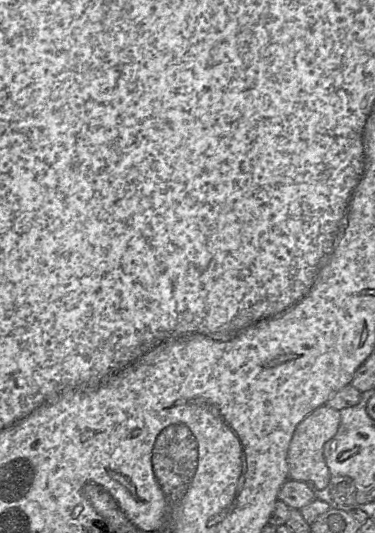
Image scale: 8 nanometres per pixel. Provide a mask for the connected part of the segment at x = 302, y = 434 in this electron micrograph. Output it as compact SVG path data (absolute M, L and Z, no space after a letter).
M324 405L315 409L298 424L288 451L289 479L314 485L319 490L328 486L330 472L324 458L324 445L336 435L340 422L340 412Z

